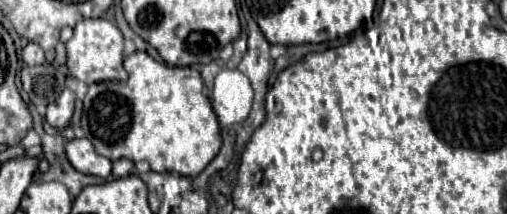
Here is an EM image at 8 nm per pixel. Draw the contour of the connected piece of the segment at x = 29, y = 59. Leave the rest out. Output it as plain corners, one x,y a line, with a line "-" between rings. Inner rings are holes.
29,42
25,48
23,48
23,62
27,66
37,66
37,64
43,64
45,62
45,54
41,50
41,46

